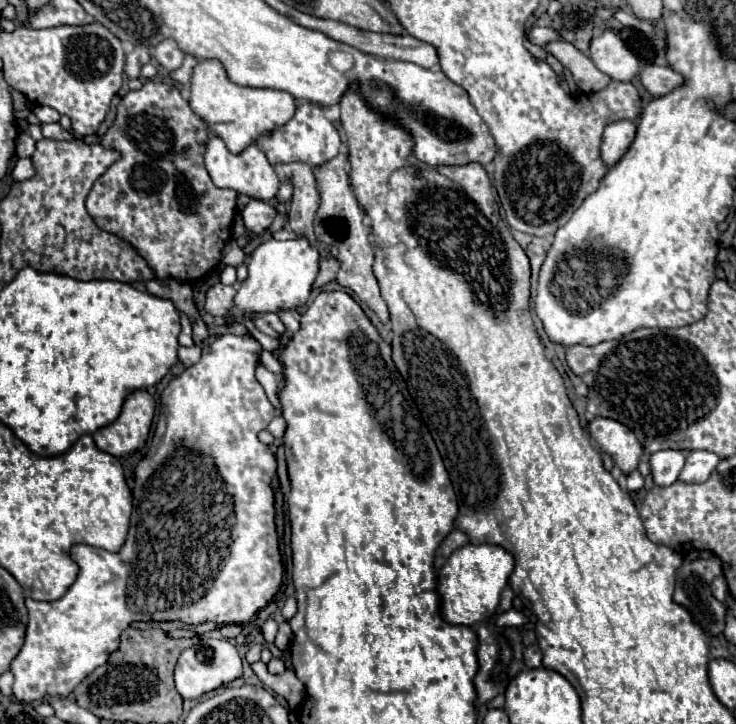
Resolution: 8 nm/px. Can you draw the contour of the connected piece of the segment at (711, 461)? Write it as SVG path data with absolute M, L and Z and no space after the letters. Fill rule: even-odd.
M704 450L690 452L686 456L686 464L684 464L678 480L686 482L686 484L704 482L716 470L718 462L720 462L720 458L716 454L712 454L712 452L704 452Z

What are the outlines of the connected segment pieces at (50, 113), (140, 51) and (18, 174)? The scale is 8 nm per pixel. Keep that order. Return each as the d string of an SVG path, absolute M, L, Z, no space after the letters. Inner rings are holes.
M36 106L34 112L36 112L36 116L38 116L38 120L42 124L46 124L46 122L58 122L60 120L60 114L54 108L50 108L50 106Z
M136 46L128 56L126 56L126 66L124 72L128 78L140 78L140 68L150 62L150 54L146 46Z
M18 158L16 166L12 170L12 176L14 176L14 180L28 180L28 178L32 178L32 172L34 172L34 168L32 168L30 158Z

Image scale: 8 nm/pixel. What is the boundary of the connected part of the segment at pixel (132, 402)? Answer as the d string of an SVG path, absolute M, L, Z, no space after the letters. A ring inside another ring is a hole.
M134 390L126 396L120 416L92 434L96 446L112 456L126 456L143 448L150 434L156 403L146 390Z

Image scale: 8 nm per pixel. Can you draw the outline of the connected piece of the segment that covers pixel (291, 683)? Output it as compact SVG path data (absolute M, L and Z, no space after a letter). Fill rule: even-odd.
M264 662L252 664L252 670L260 678L260 682L264 686L268 686L272 692L280 694L288 702L290 708L296 708L302 702L302 698L304 698L304 684L296 678L294 670L286 668L282 674L270 674L268 666Z

